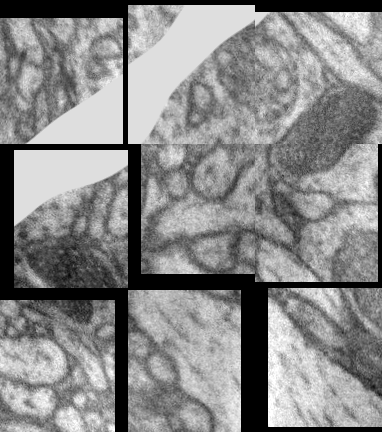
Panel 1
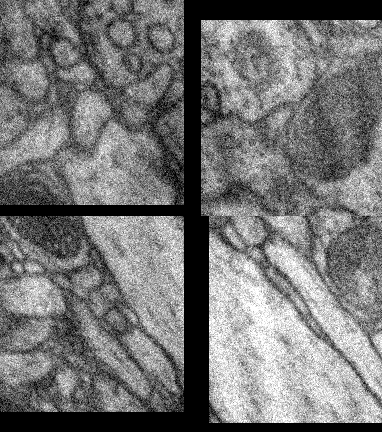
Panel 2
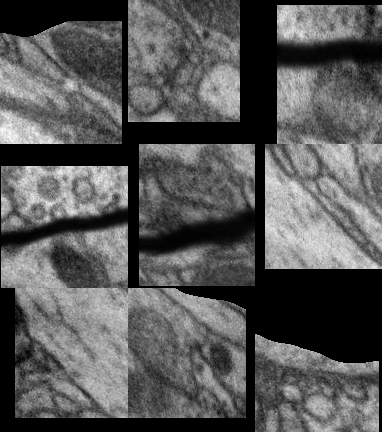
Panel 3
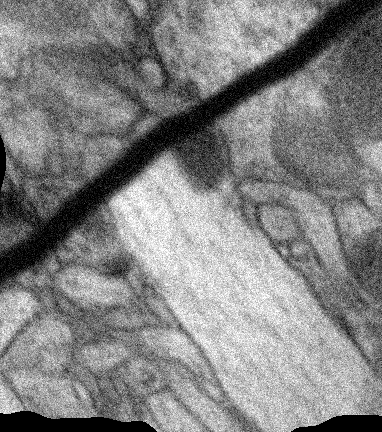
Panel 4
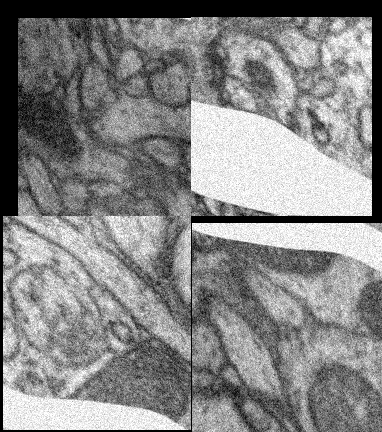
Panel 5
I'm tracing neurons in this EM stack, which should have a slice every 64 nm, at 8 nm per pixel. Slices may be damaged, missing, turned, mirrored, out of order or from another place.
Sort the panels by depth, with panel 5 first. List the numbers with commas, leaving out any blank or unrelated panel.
5, 1, 2, 3, 4

